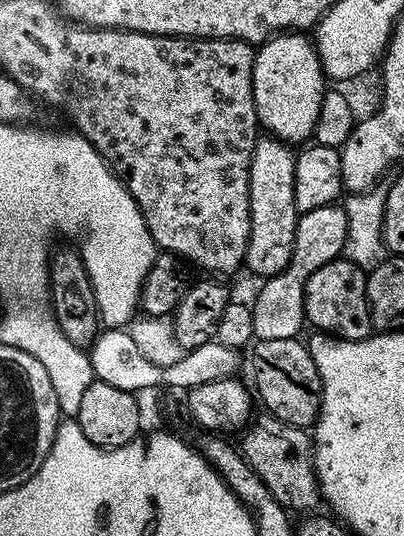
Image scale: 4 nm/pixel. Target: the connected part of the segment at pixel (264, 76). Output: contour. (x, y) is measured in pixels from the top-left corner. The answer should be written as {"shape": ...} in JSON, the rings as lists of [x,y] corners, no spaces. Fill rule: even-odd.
{"shape":[[[299,30],[280,32],[264,40],[255,52],[253,102],[260,125],[272,137],[288,142],[312,139],[325,91],[325,73],[312,37]]]}

